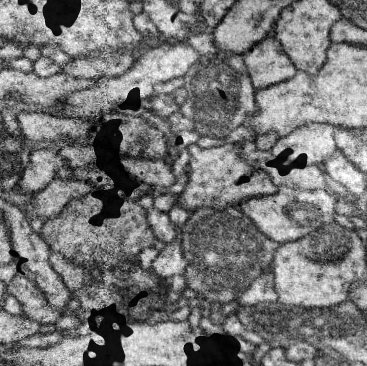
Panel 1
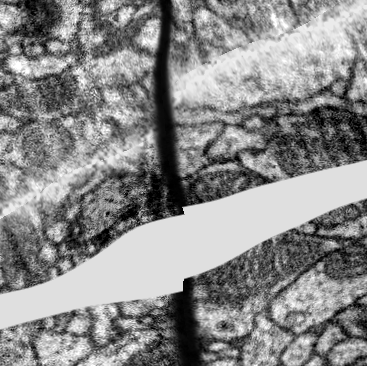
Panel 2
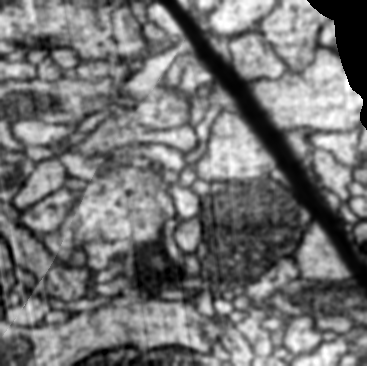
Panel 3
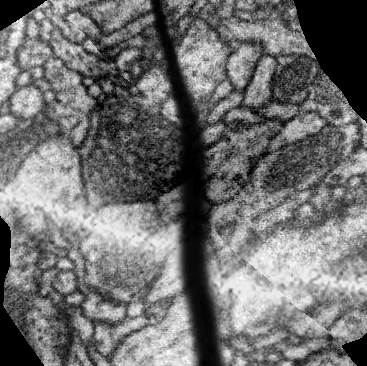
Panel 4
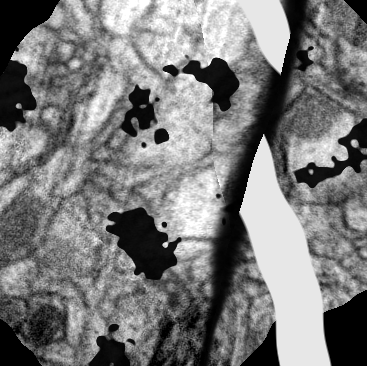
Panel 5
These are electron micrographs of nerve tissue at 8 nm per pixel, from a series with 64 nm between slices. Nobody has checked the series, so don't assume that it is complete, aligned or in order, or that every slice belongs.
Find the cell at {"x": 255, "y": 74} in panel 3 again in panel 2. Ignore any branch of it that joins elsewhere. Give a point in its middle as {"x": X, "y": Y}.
{"x": 208, "y": 26}

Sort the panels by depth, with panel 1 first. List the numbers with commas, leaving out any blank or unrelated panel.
1, 3, 4, 5, 2

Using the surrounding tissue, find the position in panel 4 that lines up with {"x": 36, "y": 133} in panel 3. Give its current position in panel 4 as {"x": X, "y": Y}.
{"x": 291, "y": 133}

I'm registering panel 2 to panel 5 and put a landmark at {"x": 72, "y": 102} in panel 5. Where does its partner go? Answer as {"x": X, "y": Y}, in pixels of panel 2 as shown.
{"x": 151, "y": 15}

